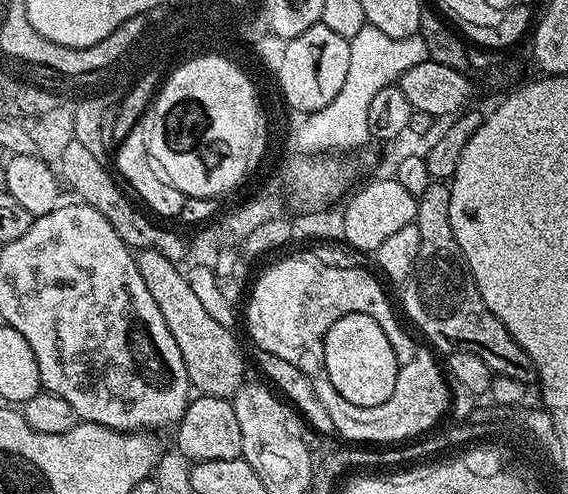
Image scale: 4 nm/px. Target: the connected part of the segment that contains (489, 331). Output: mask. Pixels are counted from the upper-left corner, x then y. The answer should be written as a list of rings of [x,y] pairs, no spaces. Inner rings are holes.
[[[434,182],[418,197],[418,216],[421,221],[428,220],[428,228],[426,224],[420,229],[416,265],[402,288],[404,312],[420,327],[421,334],[434,347],[441,348],[441,353],[478,354],[478,358],[490,366],[493,374],[514,378],[526,386],[535,385],[536,367],[530,354],[518,346],[510,330],[506,330],[490,306],[486,306],[476,280],[468,269],[466,258],[454,238],[454,230],[450,226],[451,193],[447,183]]]

